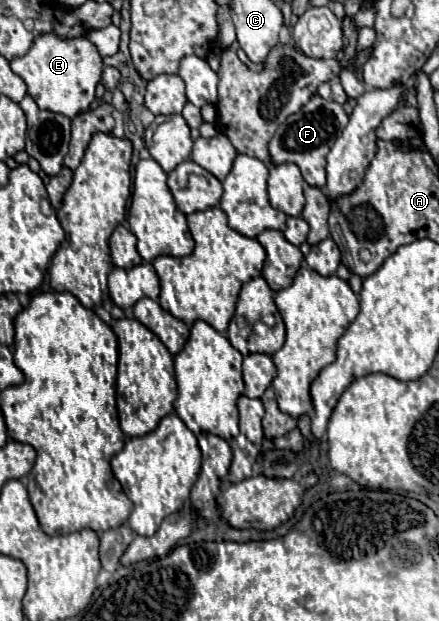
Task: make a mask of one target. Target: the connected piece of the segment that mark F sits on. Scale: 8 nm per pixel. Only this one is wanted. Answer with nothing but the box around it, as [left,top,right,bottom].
[269,94,349,188]

